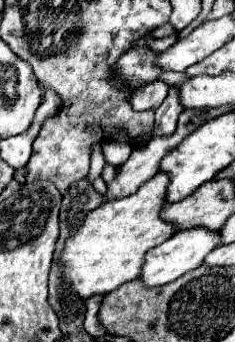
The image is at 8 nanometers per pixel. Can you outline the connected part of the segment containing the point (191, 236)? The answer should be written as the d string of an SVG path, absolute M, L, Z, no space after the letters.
M191 227L185 231L177 231L171 239L167 239L165 243L161 243L159 247L153 247L147 253L143 271L141 271L141 279L147 283L147 287L159 287L163 283L169 283L177 277L181 277L183 273L203 265L205 257L219 247L219 231L209 231L205 227Z

